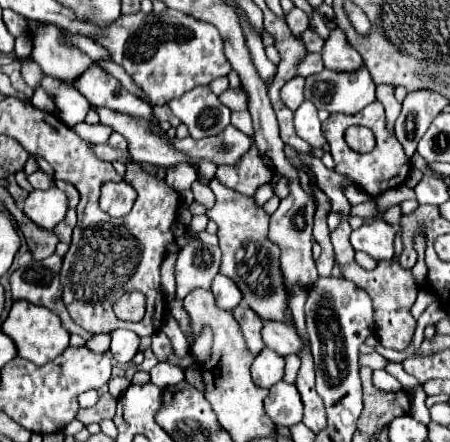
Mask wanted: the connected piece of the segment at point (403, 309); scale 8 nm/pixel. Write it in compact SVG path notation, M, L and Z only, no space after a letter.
M342 219L338 229L330 235L332 237L332 245L334 245L336 261L342 267L342 275L348 281L356 283L360 289L364 289L370 295L372 307L374 307L374 333L380 337L380 343L384 347L388 347L388 349L404 351L410 345L414 329L416 329L416 319L412 317L410 309L412 309L412 305L416 301L416 295L418 295L418 283L416 283L414 275L410 271L402 269L396 259L378 261L374 271L362 269L354 261L354 251L352 251L352 245L350 245L350 233L352 233L352 229L350 229L348 221Z

